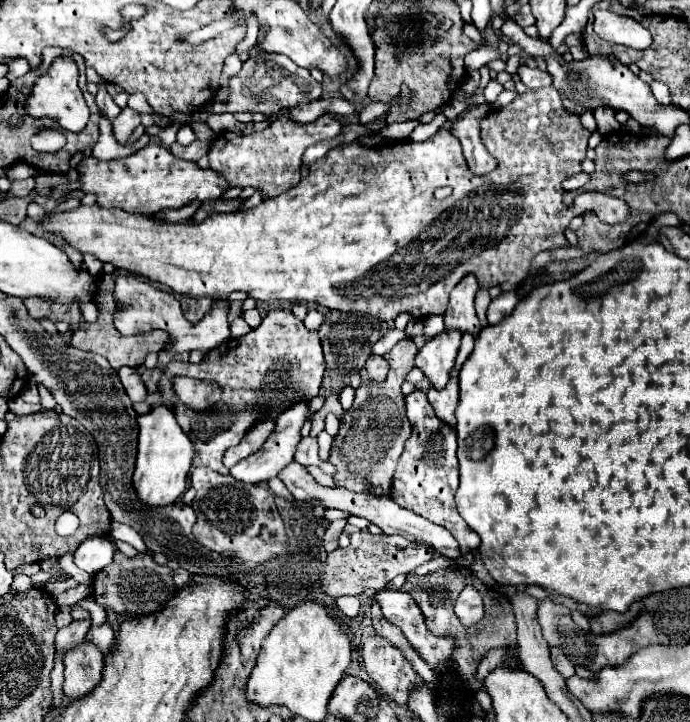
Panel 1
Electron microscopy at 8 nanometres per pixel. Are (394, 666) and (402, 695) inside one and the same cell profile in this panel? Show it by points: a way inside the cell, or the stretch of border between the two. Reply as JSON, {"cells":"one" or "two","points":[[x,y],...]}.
{"cells":"one","points":[[395,695]]}

